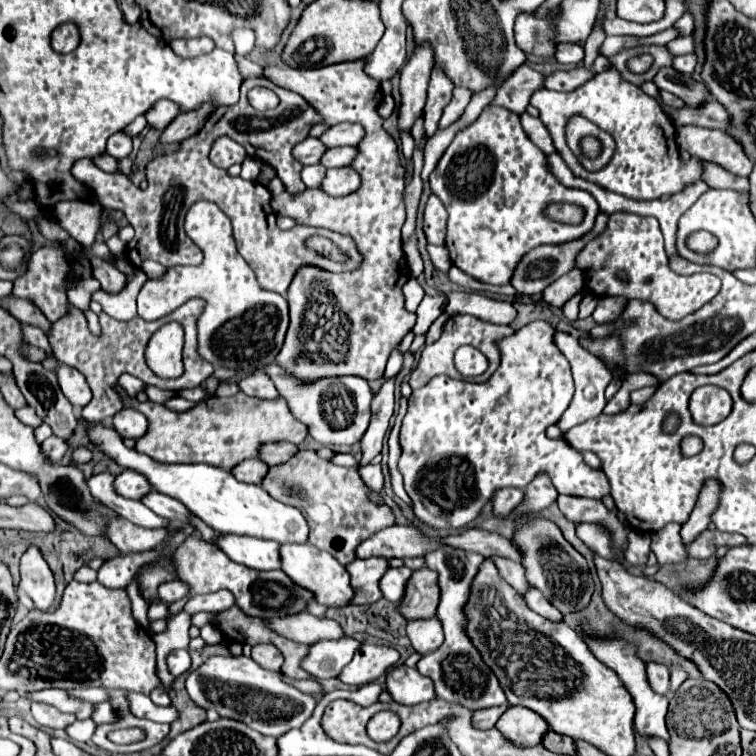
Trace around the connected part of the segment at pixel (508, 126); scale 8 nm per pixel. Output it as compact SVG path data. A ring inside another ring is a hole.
M486 106L472 124L456 132L452 144L446 148L438 166L430 174L430 188L448 210L446 248L450 250L452 262L458 268L466 270L466 274L486 284L508 284L518 260L528 250L540 244L562 244L580 238L594 226L594 218L600 210L592 194L584 190L566 188L558 182L558 178L548 166L548 156L522 130L520 116L510 114L510 110L502 110L502 106ZM554 202L580 206L584 210L582 222L560 224L546 216L546 208Z

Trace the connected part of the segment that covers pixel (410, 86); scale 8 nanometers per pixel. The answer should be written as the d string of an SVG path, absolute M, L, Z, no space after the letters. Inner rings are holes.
M416 46L412 58L406 62L400 74L400 118L398 128L410 130L414 120L420 116L426 102L426 88L430 72L434 68L434 50L430 46Z

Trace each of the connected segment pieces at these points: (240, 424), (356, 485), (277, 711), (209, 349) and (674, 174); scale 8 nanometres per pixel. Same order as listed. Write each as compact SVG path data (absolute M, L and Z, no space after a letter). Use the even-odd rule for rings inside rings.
M238 392L236 396L230 398L216 398L210 396L204 402L200 402L196 408L188 410L188 412L174 412L162 404L154 404L154 402L138 402L136 408L146 416L148 420L148 430L142 438L136 440L136 450L144 452L146 456L164 462L164 464L210 464L210 466L218 466L224 470L230 470L232 466L236 466L238 462L246 460L246 458L258 458L258 446L262 442L292 442L292 444L302 444L308 430L302 422L298 422L292 414L290 408L286 406L286 400L282 396L274 398L274 400L260 400L260 398L250 398L242 392Z
M298 450L290 462L270 466L260 486L276 500L302 510L310 526L308 544L314 544L332 556L340 556L342 566L356 558L354 550L362 540L394 524L394 514L388 506L376 506L368 500L368 490L356 468L336 466L320 458L314 450Z
M212 656L198 670L192 670L186 680L190 698L204 710L216 710L220 718L234 718L258 730L264 736L282 736L290 728L302 726L316 708L316 698L300 692L296 686L282 680L280 672L260 668L248 656Z
M196 202L185 216L184 229L187 236L202 250L204 262L198 268L192 266L174 266L158 280L146 280L138 294L138 316L144 320L156 320L180 308L192 298L204 300L204 310L196 320L198 327L198 352L212 366L224 366L232 370L254 372L270 362L274 362L276 354L282 348L284 334L288 328L288 304L276 292L266 292L258 286L252 268L238 254L232 226L226 214L212 202Z
M610 68L572 92L558 94L552 90L538 90L530 98L530 104L540 110L540 120L546 124L556 150L566 160L570 170L576 176L598 184L600 188L618 192L618 194L622 194L626 198L634 198L634 200L656 200L656 198L662 198L668 194L678 194L684 188L692 186L694 182L700 182L704 164L696 156L692 156L688 162L684 162L680 158L680 152L678 152L678 146L674 140L676 138L674 124L668 120L662 106L654 98L650 98L644 90L640 90L640 86L634 86L634 84L626 82L624 78L622 80L620 78L622 78L620 72ZM572 116L588 118L600 130L608 132L614 138L614 142L616 142L614 156L602 170L588 172L580 164L580 160L572 154L572 150L568 148L566 126Z

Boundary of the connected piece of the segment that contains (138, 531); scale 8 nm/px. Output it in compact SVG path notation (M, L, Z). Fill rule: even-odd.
M116 520L108 528L108 540L120 550L120 554L138 554L138 552L148 552L154 550L156 546L164 544L168 538L168 530L148 530L148 528L138 528L136 524L128 520Z

